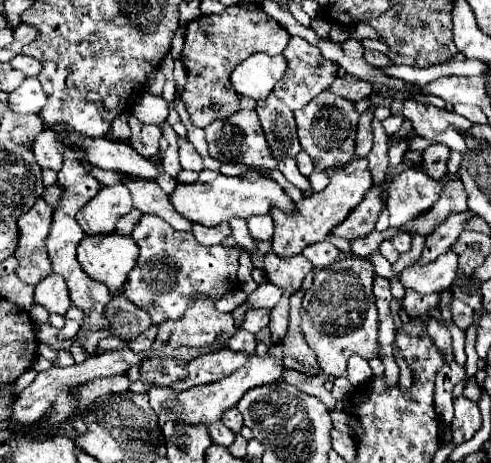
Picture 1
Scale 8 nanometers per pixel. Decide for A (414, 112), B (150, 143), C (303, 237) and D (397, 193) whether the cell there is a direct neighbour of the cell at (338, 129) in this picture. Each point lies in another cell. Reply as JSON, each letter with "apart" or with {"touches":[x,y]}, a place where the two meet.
{"A":"apart","B":"apart","C":{"touches":[341,167]},"D":"apart"}

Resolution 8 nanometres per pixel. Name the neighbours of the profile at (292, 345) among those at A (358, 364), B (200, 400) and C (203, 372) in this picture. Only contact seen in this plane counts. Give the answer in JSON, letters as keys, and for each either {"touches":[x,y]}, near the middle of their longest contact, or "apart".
{"A":"apart","B":{"touches":[283,353]},"C":"apart"}

